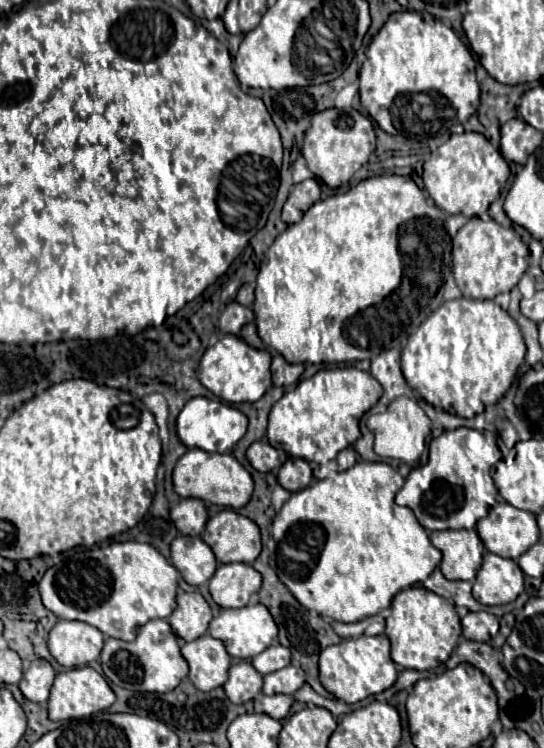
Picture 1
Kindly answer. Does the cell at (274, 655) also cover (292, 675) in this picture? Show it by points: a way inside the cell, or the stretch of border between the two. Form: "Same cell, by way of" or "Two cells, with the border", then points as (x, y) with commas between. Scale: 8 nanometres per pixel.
Two cells, with the border (264, 677), (267, 674), (270, 674), (271, 672), (276, 672), (277, 670), (290, 666), (290, 663), (293, 662)

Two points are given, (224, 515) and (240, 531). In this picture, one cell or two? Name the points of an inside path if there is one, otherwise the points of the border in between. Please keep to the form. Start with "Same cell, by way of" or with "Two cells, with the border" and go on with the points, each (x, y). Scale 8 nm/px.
Same cell, by way of (232, 521)

